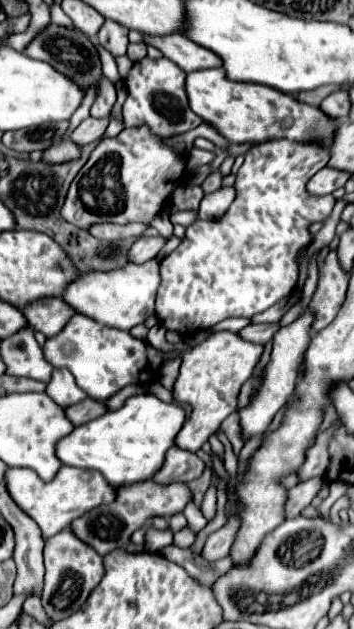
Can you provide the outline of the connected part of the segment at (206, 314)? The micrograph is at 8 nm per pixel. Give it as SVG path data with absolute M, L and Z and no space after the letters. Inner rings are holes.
M269 141L269 145L249 147L245 153L245 163L237 173L237 197L229 211L213 223L199 219L189 225L181 245L161 261L163 281L157 293L155 309L157 319L165 329L187 335L209 329L227 317L253 317L293 293L299 277L297 257L313 241L309 225L315 221L325 221L337 201L333 195L311 197L305 189L307 181L323 169L327 161L327 149L317 149L317 145Z

